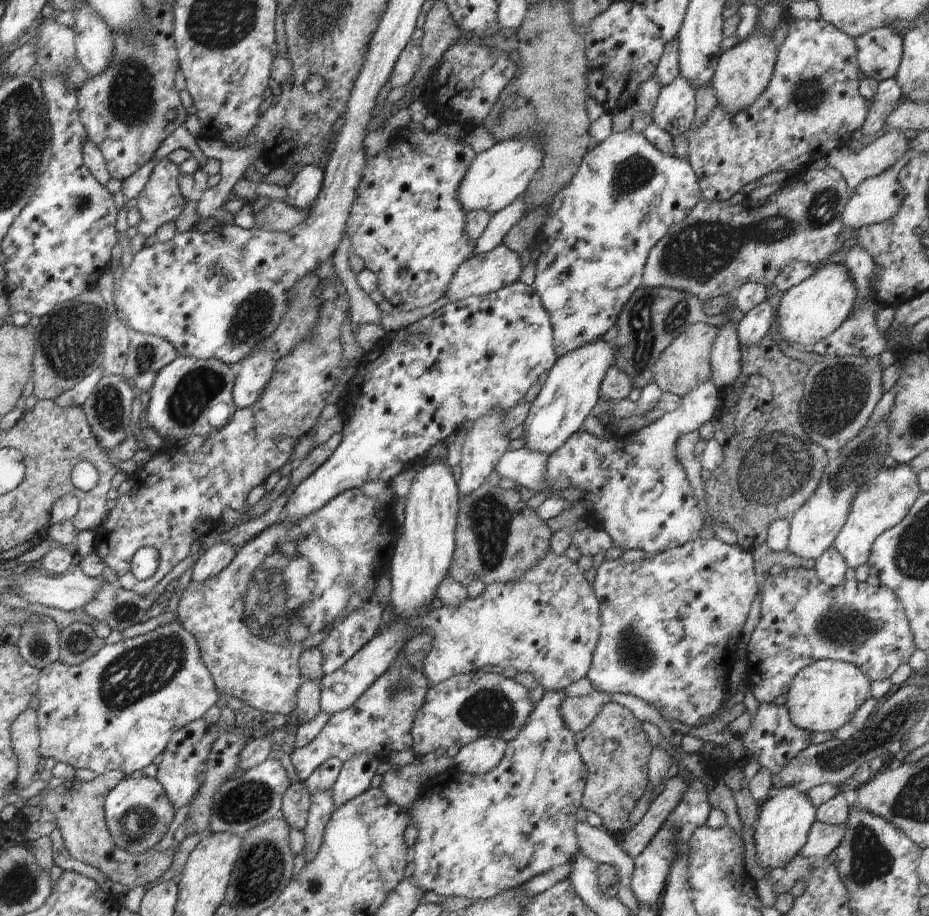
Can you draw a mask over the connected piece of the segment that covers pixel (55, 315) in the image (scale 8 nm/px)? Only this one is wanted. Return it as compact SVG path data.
M90 288L74 300L57 304L48 314L40 317L40 325L35 329L31 376L33 393L38 401L54 400L76 387L92 371L101 368L110 316L102 295L95 288Z

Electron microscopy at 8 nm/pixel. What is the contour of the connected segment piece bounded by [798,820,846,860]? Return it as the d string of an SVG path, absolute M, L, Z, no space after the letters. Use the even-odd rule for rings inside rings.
M816 821L810 829L807 843L798 855L806 858L826 858L844 838L846 828Z

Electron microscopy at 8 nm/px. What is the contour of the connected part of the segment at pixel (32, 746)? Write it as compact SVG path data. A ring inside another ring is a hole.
M31 705L16 717L11 726L11 745L18 757L15 788L29 786L34 774L41 770L43 760L39 753L40 743L37 711Z

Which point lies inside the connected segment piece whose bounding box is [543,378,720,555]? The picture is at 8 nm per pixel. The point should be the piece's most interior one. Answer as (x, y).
(642, 498)

